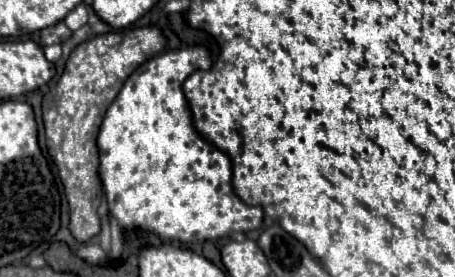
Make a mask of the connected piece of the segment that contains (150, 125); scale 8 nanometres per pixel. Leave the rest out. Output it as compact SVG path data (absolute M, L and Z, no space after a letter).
M202 46L162 52L136 68L104 114L96 140L100 156L100 180L108 210L124 232L144 230L168 242L194 244L222 238L230 232L250 232L262 226L262 208L244 204L232 190L230 158L208 144L192 126L192 114L186 104L182 84L192 72L208 70L210 66L210 54Z

